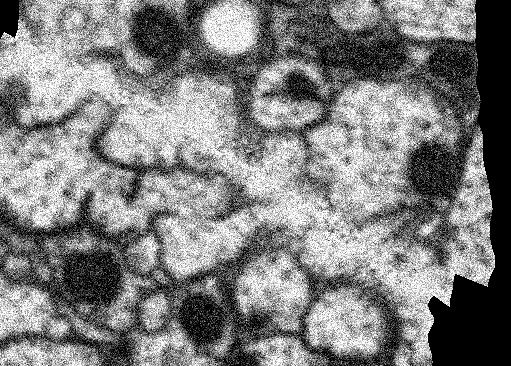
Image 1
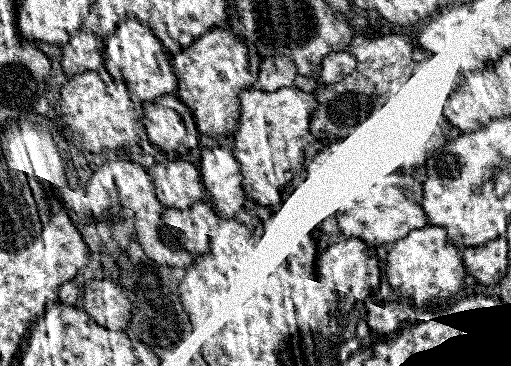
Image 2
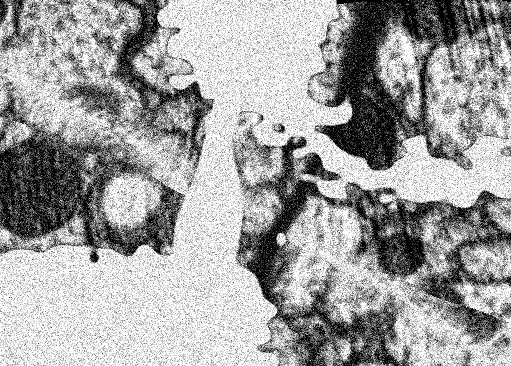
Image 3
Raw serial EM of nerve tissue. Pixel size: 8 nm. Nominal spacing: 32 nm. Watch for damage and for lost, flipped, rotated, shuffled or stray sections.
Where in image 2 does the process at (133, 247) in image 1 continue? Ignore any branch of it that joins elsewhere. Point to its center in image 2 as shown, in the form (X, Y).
(277, 72)

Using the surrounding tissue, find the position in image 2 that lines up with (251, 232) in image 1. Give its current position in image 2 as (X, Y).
(283, 179)

